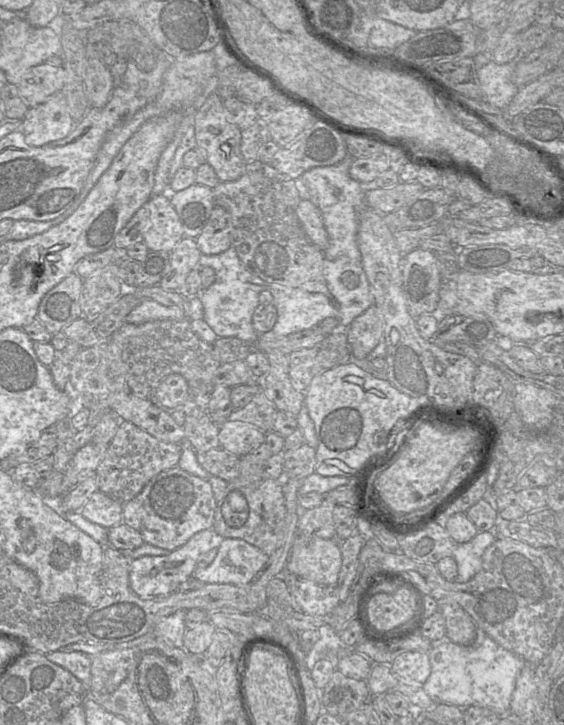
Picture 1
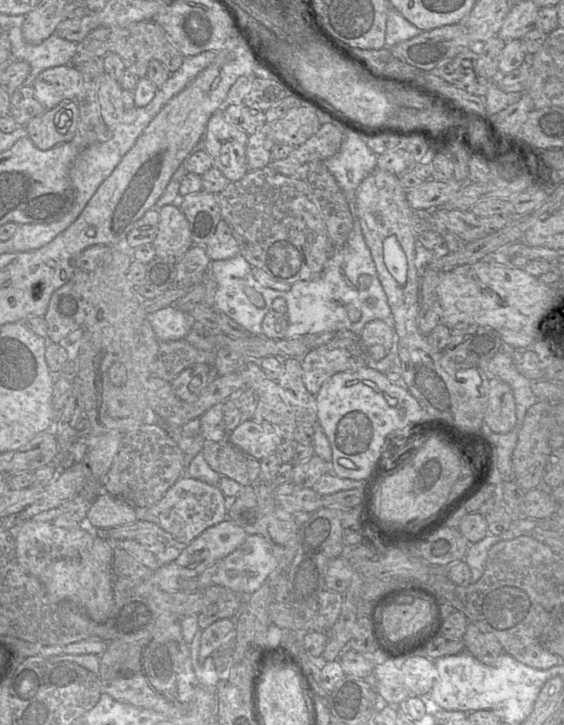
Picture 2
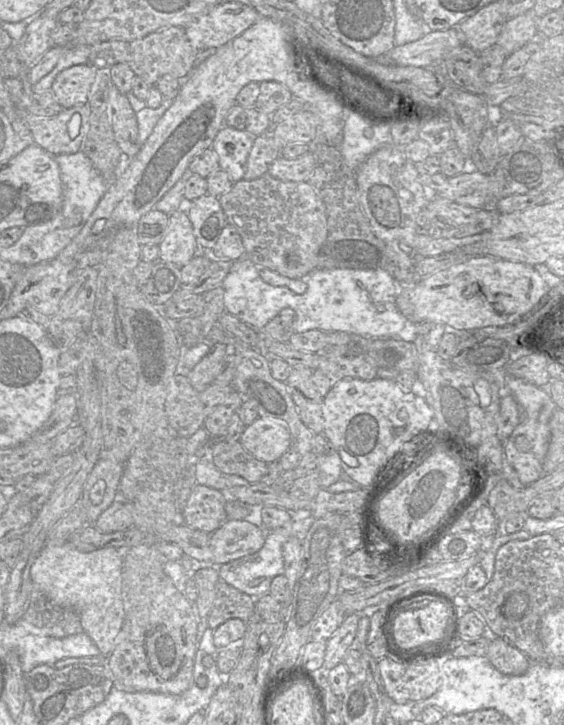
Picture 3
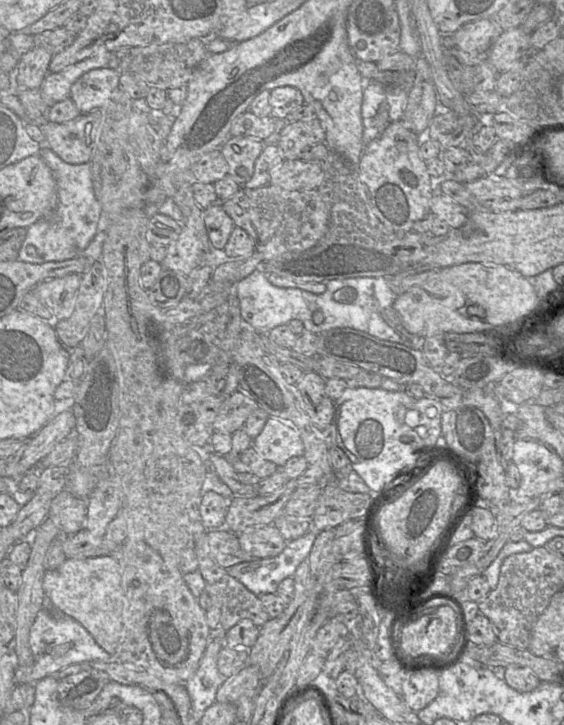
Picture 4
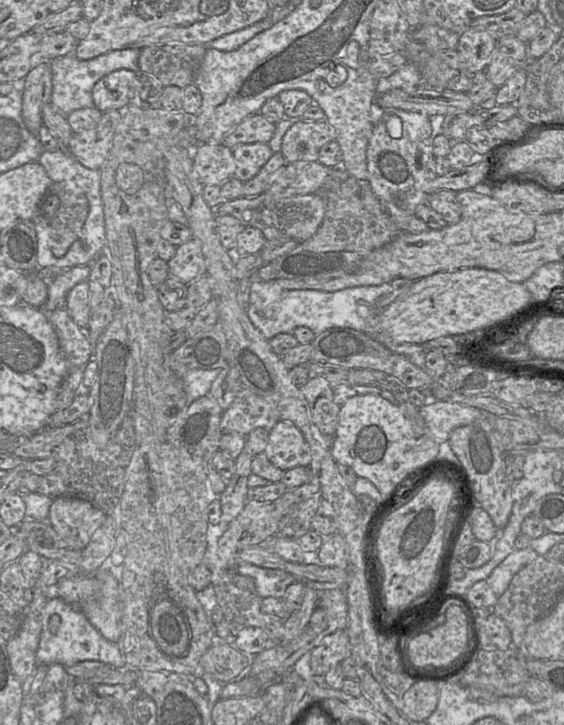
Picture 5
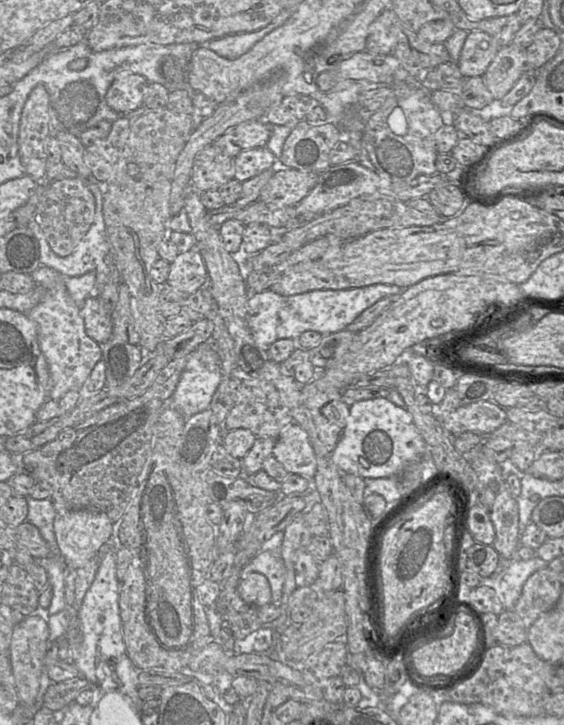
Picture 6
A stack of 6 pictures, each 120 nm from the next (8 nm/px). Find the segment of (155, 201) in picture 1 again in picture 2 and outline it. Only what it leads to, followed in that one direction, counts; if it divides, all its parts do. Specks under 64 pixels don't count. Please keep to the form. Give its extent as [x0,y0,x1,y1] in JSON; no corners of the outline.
[152,204,194,260]

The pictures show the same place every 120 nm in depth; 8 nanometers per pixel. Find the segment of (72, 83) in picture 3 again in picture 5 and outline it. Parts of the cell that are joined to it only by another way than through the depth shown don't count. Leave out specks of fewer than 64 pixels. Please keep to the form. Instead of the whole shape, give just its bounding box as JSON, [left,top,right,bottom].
[93,69,137,112]

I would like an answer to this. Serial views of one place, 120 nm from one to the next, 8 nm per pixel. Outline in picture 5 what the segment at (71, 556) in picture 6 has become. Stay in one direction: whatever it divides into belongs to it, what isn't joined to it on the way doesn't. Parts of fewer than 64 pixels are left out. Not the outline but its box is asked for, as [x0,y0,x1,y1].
[48,496,105,550]

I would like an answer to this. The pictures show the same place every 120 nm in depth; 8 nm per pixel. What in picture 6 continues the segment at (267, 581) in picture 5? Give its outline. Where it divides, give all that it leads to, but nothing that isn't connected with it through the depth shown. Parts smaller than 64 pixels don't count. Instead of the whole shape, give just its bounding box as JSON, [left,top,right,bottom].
[240,551,285,605]

